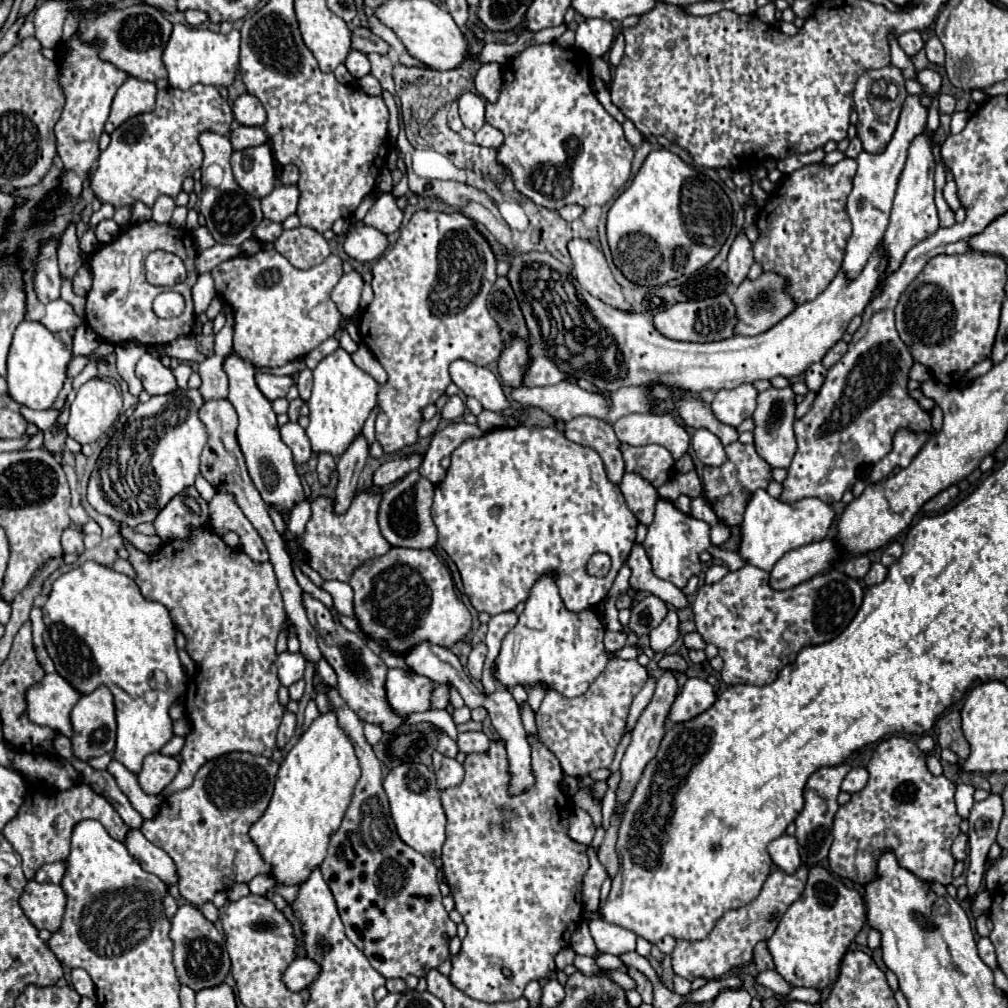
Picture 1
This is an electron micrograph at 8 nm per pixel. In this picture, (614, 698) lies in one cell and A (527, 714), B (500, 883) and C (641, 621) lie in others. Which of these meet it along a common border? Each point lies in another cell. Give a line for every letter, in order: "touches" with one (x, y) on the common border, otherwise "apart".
A: touches (536, 724)
B: touches (552, 753)
C: apart

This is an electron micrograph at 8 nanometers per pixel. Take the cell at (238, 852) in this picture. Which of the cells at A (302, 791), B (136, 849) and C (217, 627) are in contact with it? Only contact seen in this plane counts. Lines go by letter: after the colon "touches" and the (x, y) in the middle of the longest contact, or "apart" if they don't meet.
A: touches (258, 819)
B: touches (164, 851)
C: touches (214, 758)

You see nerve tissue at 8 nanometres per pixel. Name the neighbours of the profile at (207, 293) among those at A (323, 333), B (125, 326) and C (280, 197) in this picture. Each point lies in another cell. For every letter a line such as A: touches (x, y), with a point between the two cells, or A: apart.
A: touches (213, 283)
B: touches (191, 296)
C: apart

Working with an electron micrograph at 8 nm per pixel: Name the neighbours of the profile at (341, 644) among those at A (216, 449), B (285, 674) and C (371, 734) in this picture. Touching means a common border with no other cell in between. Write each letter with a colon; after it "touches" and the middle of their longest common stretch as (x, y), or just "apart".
A: touches (310, 624)
B: apart
C: touches (375, 723)

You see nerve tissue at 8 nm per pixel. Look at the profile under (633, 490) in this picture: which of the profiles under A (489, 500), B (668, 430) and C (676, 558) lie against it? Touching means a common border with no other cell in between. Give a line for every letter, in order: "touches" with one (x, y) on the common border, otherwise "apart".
A: touches (627, 505)
B: apart
C: touches (654, 512)

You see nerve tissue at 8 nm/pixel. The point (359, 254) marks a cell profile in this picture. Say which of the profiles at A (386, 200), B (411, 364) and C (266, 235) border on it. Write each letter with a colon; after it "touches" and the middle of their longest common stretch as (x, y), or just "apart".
A: touches (374, 227)
B: touches (379, 257)
C: apart

